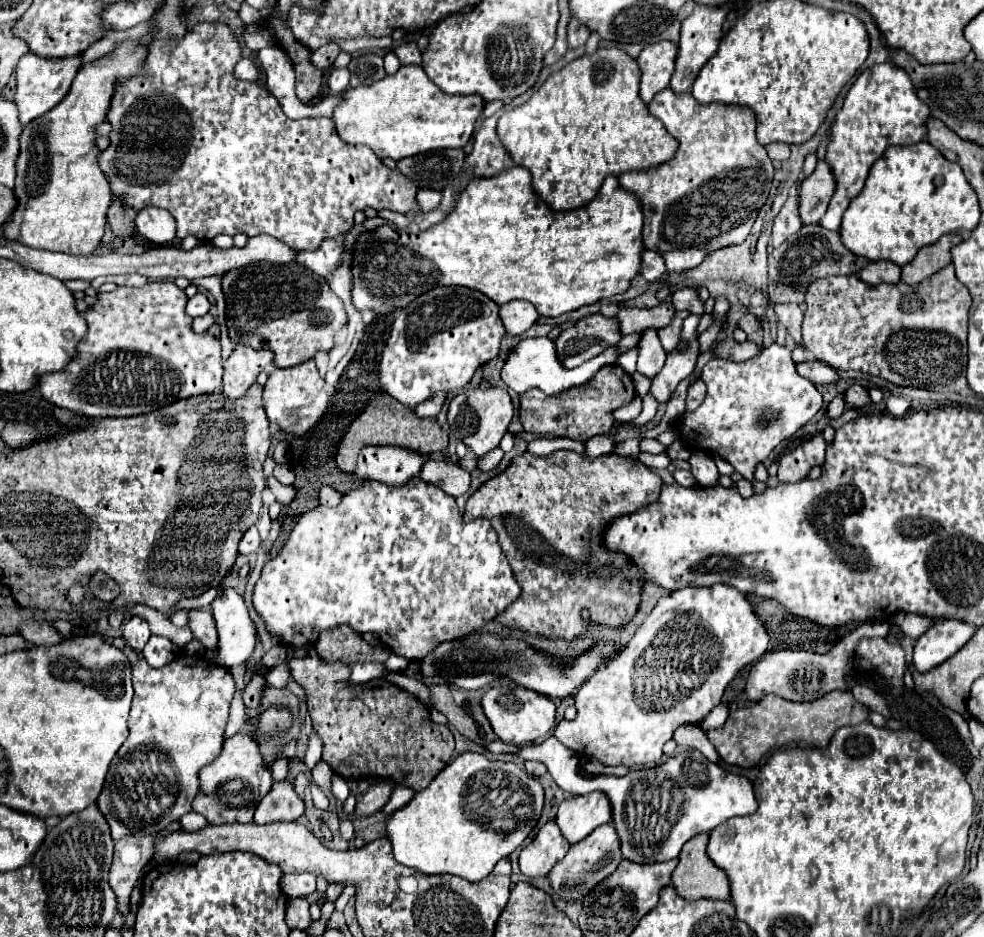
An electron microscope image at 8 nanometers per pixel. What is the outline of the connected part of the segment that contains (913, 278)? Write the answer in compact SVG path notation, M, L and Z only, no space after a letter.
M948 234L940 238L940 242L934 242L932 246L926 246L924 250L920 250L916 258L908 262L908 266L902 266L902 280L906 284L918 284L924 278L932 276L934 272L938 272L940 268L948 266L952 262L950 248L960 240L962 238L958 234Z

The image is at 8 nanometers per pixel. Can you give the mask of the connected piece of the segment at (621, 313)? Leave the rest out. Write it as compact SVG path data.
M670 302L660 304L656 308L622 308L616 314L620 334L632 334L632 332L643 332L648 328L660 329L670 324L672 314L676 310Z

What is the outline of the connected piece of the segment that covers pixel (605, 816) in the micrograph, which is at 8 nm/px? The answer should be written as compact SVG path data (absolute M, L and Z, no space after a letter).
M592 792L586 796L572 796L564 800L556 814L556 824L570 844L584 840L598 826L612 820L610 802L602 792Z

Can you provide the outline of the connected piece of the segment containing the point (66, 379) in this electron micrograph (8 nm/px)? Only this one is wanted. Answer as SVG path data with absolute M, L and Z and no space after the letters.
M162 280L162 282L146 282L140 288L128 288L128 286L118 286L114 292L98 292L96 296L96 304L92 304L88 310L80 312L80 316L86 318L88 324L88 334L80 340L80 346L76 346L78 354L76 358L72 358L72 362L68 362L68 366L64 370L60 370L58 374L44 374L44 378L40 378L40 388L36 386L36 390L42 394L42 398L48 398L48 402L54 402L54 406L64 406L64 410L76 410L76 414L84 414L84 416L94 416L94 418L104 418L104 416L134 416L134 414L146 414L158 408L164 408L172 402L178 402L182 398L190 398L190 396L198 396L198 394L208 394L208 392L222 392L222 358L220 358L220 342L218 338L214 338L208 332L196 334L192 330L192 318L186 314L186 302L188 296L184 294L184 290L180 290L174 282Z

